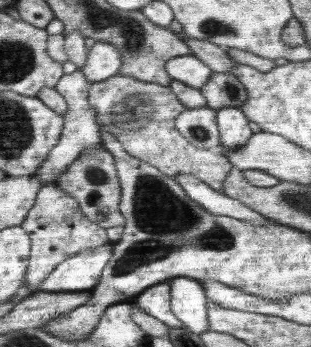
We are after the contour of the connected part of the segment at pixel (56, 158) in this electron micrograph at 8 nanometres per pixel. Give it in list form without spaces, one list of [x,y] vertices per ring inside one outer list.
[[[77,69],[71,74],[63,74],[55,85],[54,89],[63,96],[63,99],[67,104],[67,113],[63,115],[63,134],[61,134],[58,144],[51,149],[49,154],[47,154],[45,162],[41,164],[35,175],[44,183],[54,183],[61,175],[61,170],[65,172],[65,168],[74,161],[77,161],[79,155],[86,148],[101,146],[101,134],[99,134],[99,126],[101,125],[97,120],[95,110],[89,106],[88,101],[88,88],[90,87],[90,83],[91,81],[83,74],[83,71]]]

